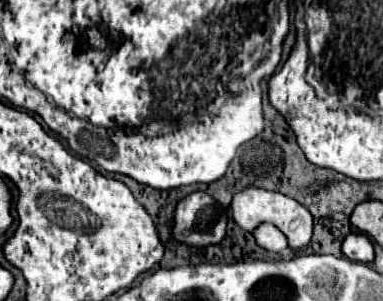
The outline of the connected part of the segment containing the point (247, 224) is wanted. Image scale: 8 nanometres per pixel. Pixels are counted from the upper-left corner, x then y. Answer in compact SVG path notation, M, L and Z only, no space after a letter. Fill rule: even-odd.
M251 186L251 188L245 188L243 192L233 196L231 212L233 212L235 222L247 232L253 232L261 224L277 226L279 230L283 230L283 234L287 236L289 248L293 248L293 250L305 248L311 242L311 236L313 236L313 216L311 216L311 212L303 204L299 204L297 200L293 200L293 198L285 196L285 194L269 192L269 190Z

